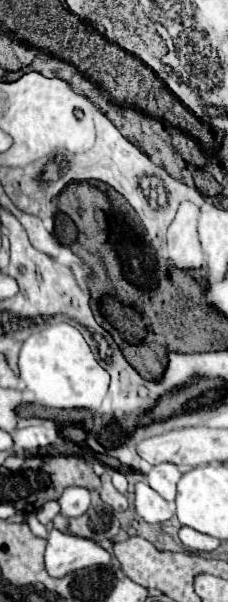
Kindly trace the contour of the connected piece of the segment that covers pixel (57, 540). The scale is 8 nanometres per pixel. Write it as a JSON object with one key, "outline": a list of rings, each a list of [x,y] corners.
{"outline":[[[52,529],[48,533],[44,563],[46,571],[52,577],[64,577],[70,571],[92,565],[108,565],[110,561],[112,555],[96,541],[90,541],[86,537],[74,537],[72,533],[64,533],[58,529]]]}

